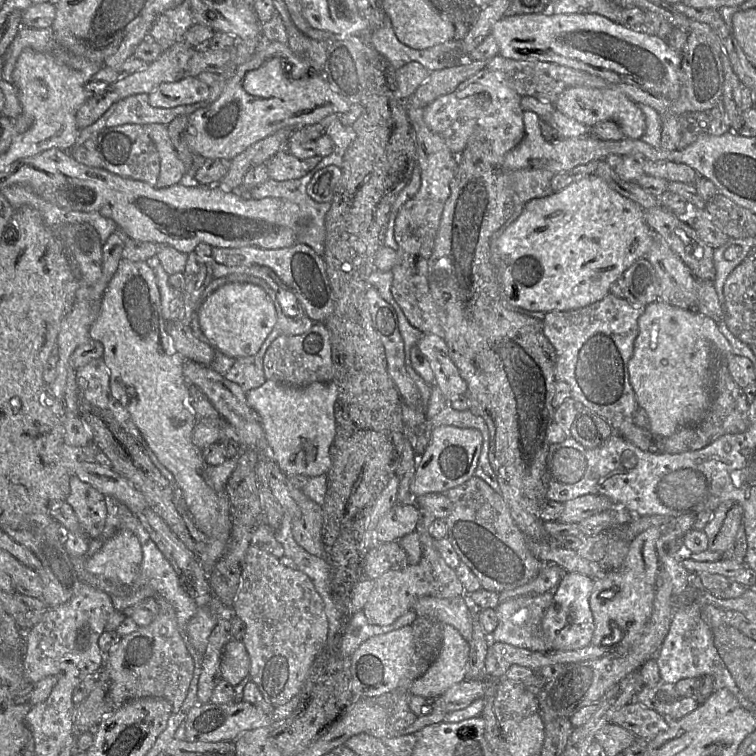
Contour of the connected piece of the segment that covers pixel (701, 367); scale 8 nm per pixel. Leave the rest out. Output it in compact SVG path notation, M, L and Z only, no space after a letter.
M661 300L645 307L638 319L638 326L639 333L628 371L638 406L648 415L650 432L669 437L682 427L699 424L709 408L715 369L720 362L726 363L726 357L733 354L729 341L712 318L697 310L685 310Z

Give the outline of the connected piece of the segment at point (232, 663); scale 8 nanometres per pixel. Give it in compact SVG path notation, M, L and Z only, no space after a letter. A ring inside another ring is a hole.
M231 639L224 647L221 658L221 676L233 687L237 686L250 671L250 658L239 640Z

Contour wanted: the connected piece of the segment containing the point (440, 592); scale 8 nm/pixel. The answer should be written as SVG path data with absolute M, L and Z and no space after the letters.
M423 512L416 531L420 537L422 557L418 564L408 565L403 569L389 569L374 581L372 592L364 605L363 612L372 625L390 625L407 611L411 610L417 599L423 596L453 598L466 595L464 587L449 567L435 546L435 539L430 533L432 522L436 518L429 512Z

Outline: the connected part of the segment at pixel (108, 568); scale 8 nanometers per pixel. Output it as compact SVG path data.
M128 529L118 530L85 564L88 573L131 586L143 559L140 539Z

